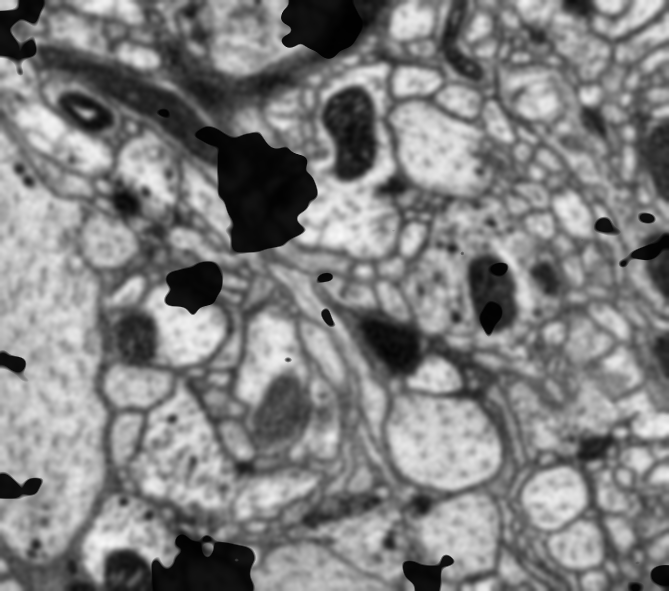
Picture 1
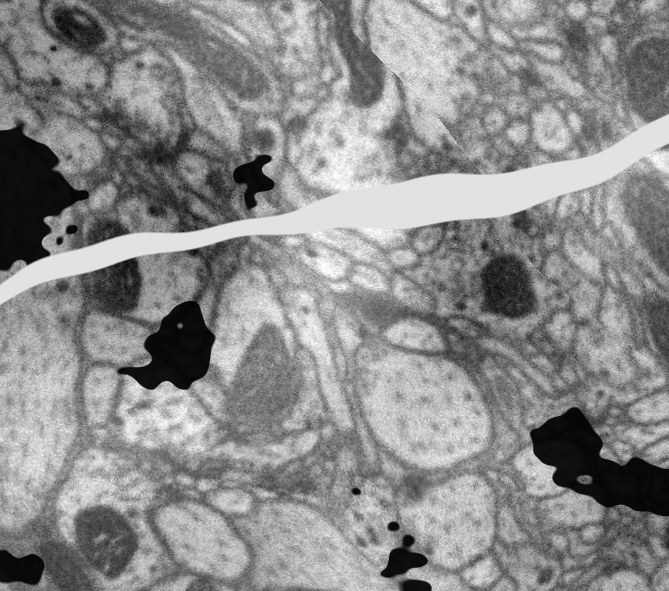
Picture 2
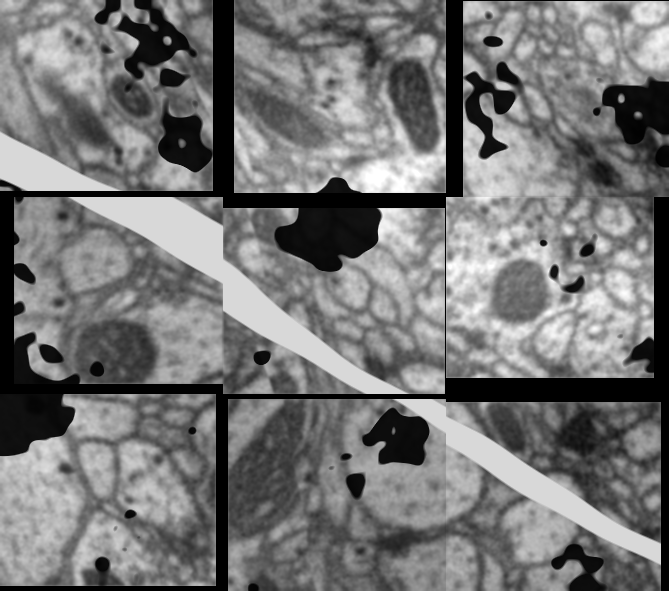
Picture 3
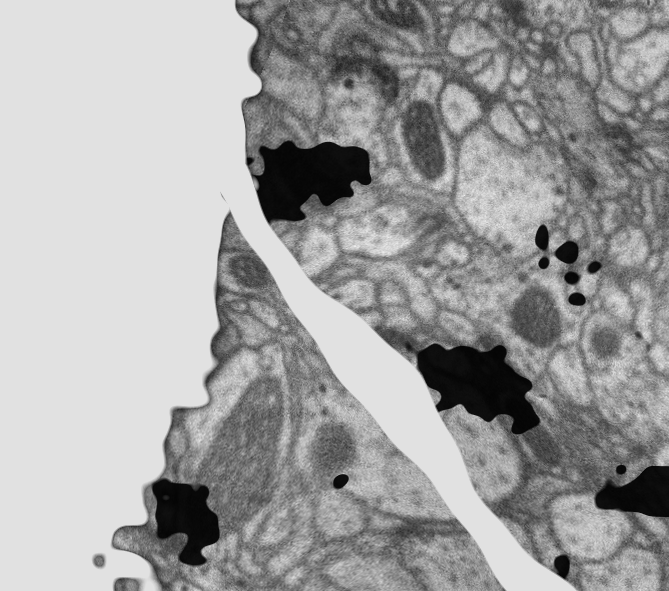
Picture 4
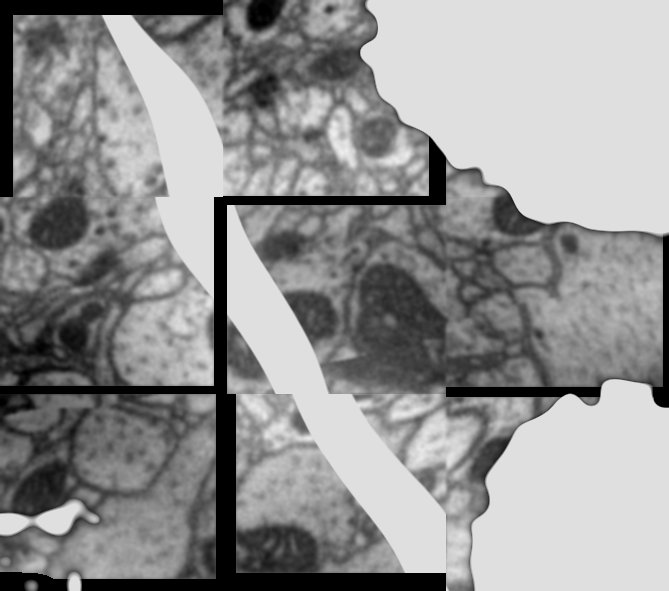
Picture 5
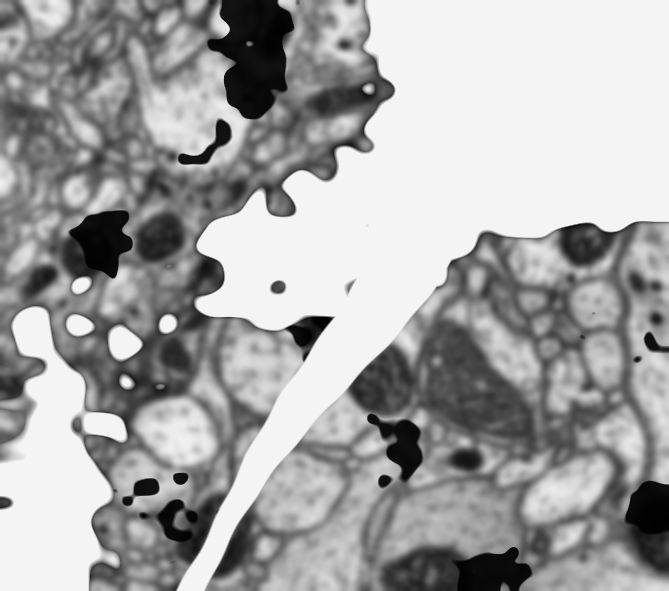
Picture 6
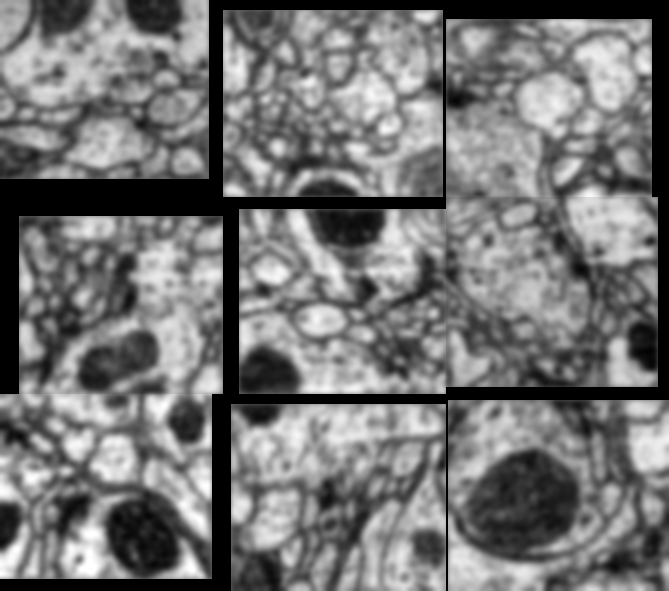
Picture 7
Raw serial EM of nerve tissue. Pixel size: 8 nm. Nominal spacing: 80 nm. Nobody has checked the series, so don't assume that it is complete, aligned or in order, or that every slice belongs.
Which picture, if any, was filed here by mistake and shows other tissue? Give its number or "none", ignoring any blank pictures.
7

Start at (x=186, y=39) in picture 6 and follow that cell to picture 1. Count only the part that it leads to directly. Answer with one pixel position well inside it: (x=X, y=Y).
(x=463, y=102)

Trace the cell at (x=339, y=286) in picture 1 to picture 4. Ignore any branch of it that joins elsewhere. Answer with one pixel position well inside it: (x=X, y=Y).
(x=354, y=293)

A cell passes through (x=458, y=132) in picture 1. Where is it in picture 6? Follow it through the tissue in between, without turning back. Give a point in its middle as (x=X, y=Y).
(x=198, y=121)

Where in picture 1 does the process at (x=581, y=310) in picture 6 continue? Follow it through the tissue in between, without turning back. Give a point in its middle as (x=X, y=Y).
(x=129, y=387)

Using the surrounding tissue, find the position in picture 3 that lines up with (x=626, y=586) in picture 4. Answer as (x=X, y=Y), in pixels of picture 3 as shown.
(x=562, y=588)

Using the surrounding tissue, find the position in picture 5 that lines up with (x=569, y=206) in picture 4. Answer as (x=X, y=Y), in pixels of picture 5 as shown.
(x=90, y=121)

